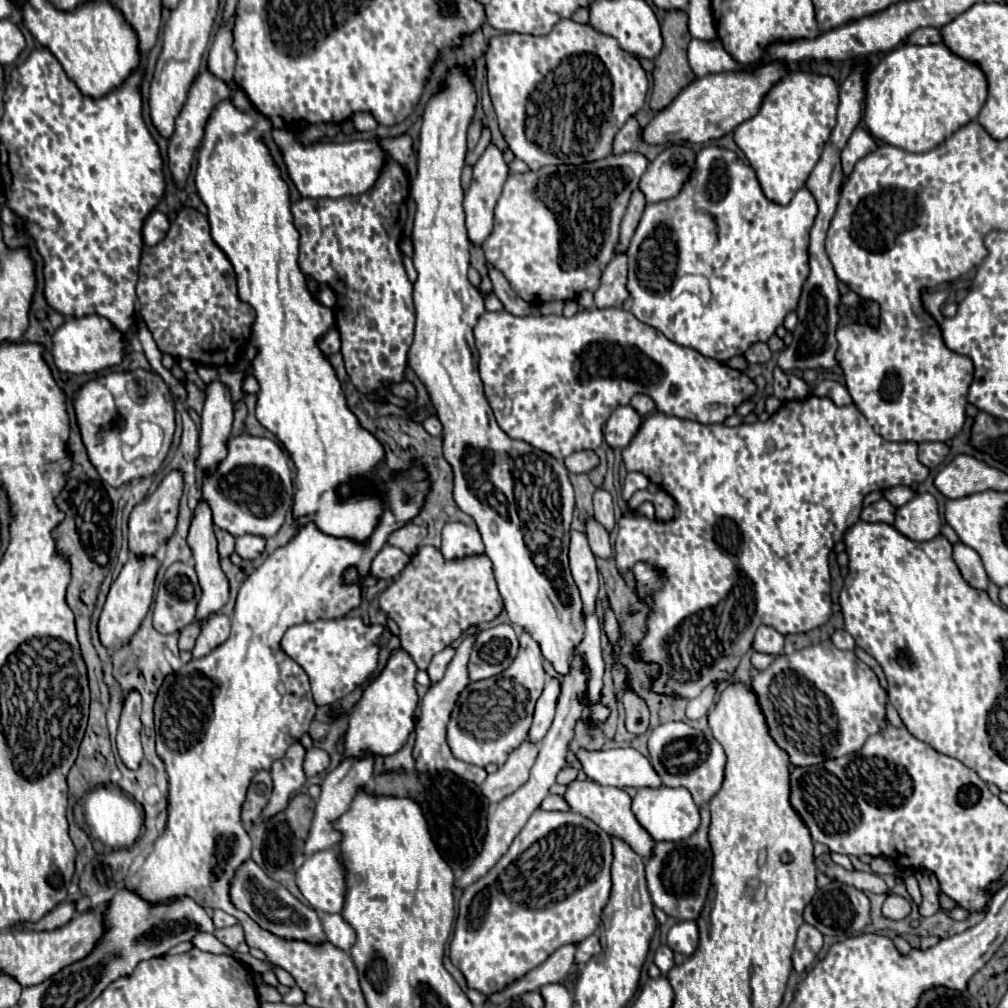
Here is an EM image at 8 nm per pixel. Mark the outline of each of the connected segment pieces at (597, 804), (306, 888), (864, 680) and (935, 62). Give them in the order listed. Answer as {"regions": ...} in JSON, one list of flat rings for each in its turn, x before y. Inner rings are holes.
{"regions":[[[573,780,569,784,569,790,563,794,563,798,567,800,567,804,571,806,573,812,579,812,581,816,593,820,601,830,605,830,609,836,623,840,625,844,631,846,633,852,637,852,641,858,649,860,653,856,653,838,649,838,649,832,637,822,633,810,631,810,631,796,621,790,621,788,613,788,613,786,601,786,597,782,579,782]],[[337,848,307,856,303,866,295,872,295,882,305,900,317,912,341,912,345,876,337,858]],[[831,640,797,650,789,656,777,656,767,670,751,678,749,688,757,696,757,704,765,714,771,738,789,754,793,766,811,766,845,754,855,754,869,736,887,728,887,692,879,684,877,674,851,650,839,650]],[[903,44,887,52,881,62,865,78,865,124,873,138,903,148,907,152,929,152,941,146,955,130,975,120,985,98,987,98,987,80,985,74,971,62,949,52,945,44,927,44,913,46]]]}

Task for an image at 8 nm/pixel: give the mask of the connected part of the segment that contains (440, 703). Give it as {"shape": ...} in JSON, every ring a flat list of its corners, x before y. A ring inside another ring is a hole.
{"shape":[[467,634,463,638,463,642,459,644,451,664,447,666,447,672,443,676,441,682,433,684,429,688,429,692,425,694,425,698,421,700,421,716,419,716,419,722,417,722,417,728,415,728,415,748,413,748,413,756,417,760,415,768,419,772,429,772,429,770,451,770,455,772,457,776,469,780,469,782,475,782,477,786,481,786,481,782,487,778,487,772,481,768,481,766,469,766,467,762,461,762,457,758,453,758,453,752,449,750,447,742,445,742,445,726,449,722,449,716,451,716,451,710,461,694,461,690,465,690,465,686,471,682,469,680,469,670,467,670,467,664,469,664,469,656,471,656,471,650,473,650,473,642,475,642,477,634]]}

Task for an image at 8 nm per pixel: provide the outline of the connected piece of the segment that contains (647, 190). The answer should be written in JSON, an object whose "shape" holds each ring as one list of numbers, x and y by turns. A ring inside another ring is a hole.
{"shape":[[671,145,649,164,647,172,639,180,639,190,645,194,647,202,661,202,673,198,681,192,683,182,694,165,695,153,690,148],[675,154,685,160,683,166,673,166,671,158]]}

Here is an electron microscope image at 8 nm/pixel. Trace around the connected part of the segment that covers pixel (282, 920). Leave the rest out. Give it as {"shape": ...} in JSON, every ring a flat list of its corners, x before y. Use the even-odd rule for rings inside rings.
{"shape":[[247,860,239,868,239,872,233,878,229,894,231,894,233,904,239,910,247,912,247,916,253,918,261,928,269,930,271,934,277,934,279,938,297,938,301,942,325,942,327,940,321,920,319,920,319,914,311,906,299,902,279,882,271,880,253,860]]}

